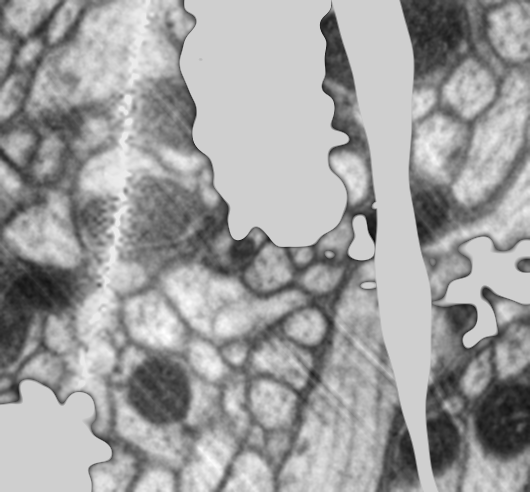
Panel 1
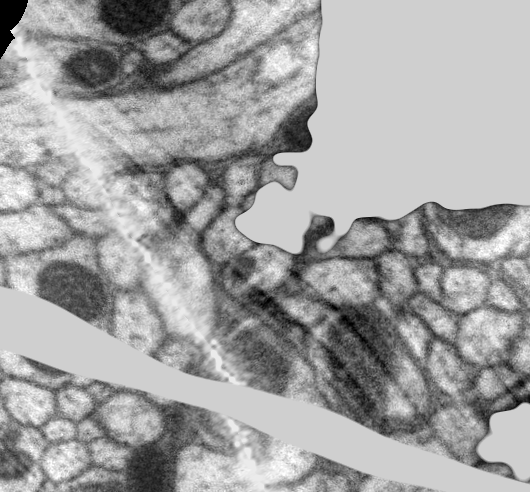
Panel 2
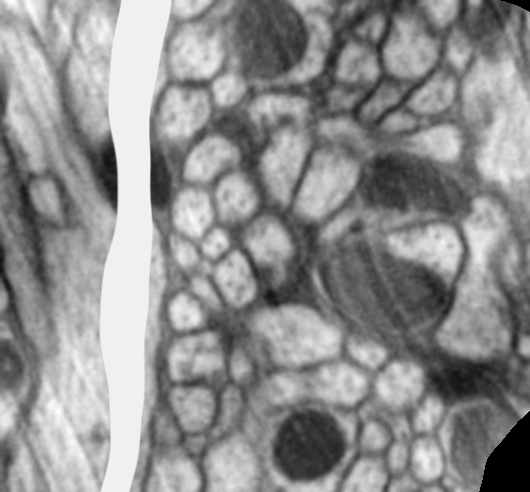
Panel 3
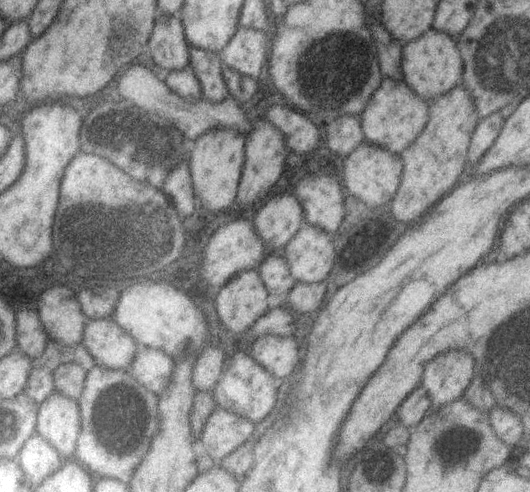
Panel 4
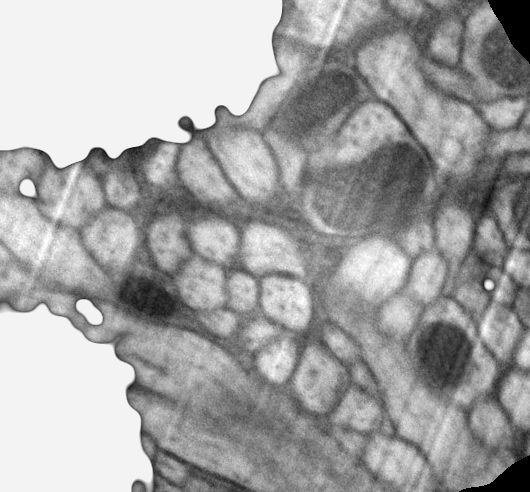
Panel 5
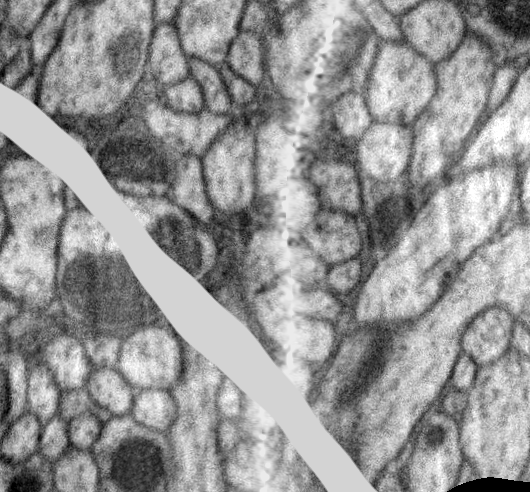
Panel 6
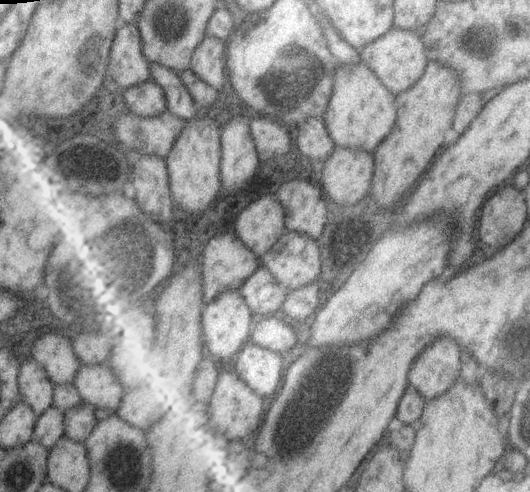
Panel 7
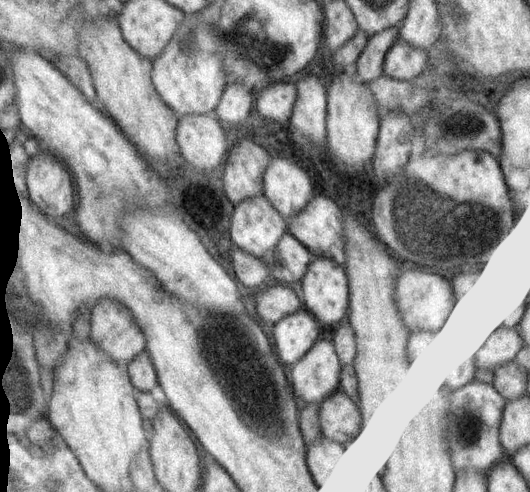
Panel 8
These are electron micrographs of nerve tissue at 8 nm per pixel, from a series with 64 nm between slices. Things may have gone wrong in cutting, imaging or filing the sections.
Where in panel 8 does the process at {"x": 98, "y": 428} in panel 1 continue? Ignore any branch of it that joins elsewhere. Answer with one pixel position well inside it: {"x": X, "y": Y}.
{"x": 521, "y": 421}

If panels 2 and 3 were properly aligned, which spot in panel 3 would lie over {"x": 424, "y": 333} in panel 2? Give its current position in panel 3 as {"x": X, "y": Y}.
{"x": 394, "y": 117}

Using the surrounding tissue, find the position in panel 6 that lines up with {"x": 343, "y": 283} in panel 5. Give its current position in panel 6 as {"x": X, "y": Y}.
{"x": 187, "y": 357}

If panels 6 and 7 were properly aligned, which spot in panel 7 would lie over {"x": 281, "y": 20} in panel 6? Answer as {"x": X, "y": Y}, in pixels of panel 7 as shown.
{"x": 246, "y": 31}

